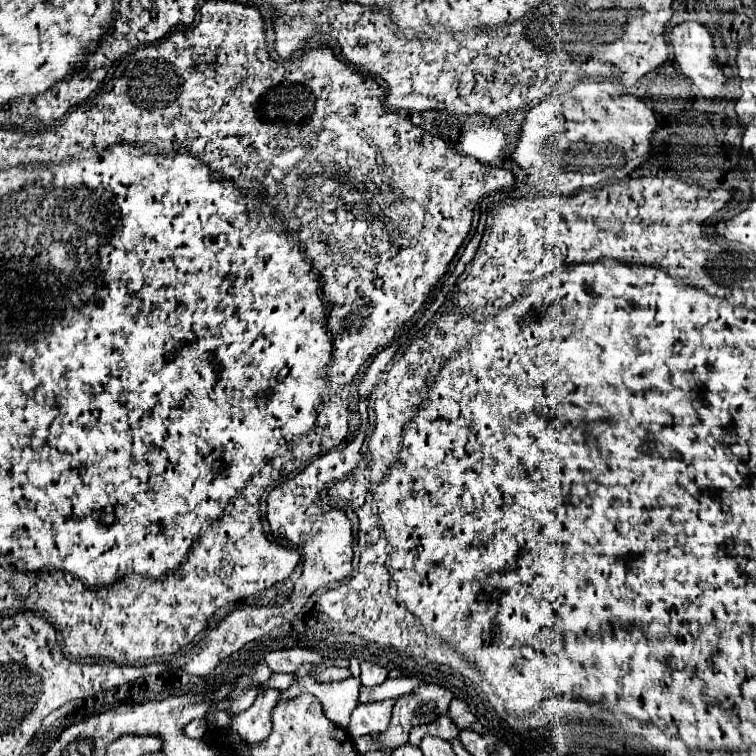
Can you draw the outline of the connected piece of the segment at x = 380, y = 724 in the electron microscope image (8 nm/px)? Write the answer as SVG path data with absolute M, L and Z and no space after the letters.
M393 700L369 702L369 704L355 706L355 710L351 714L351 722L347 726L347 732L351 736L385 732L387 724L391 720L391 708L393 708Z

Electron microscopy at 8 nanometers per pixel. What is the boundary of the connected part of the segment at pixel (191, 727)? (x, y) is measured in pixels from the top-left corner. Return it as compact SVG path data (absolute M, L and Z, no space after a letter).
M193 720L193 722L187 724L187 728L183 728L183 732L185 732L189 738L201 738L207 730L209 730L209 726L207 726L205 720Z

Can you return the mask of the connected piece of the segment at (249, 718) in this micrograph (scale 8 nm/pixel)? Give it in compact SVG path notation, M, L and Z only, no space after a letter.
M267 688L261 696L257 696L255 704L237 714L229 728L235 728L235 732L239 732L241 736L247 736L247 740L251 742L263 742L271 730L273 730L273 708L277 706L277 702L281 702L281 694L283 690L275 690L275 688Z

